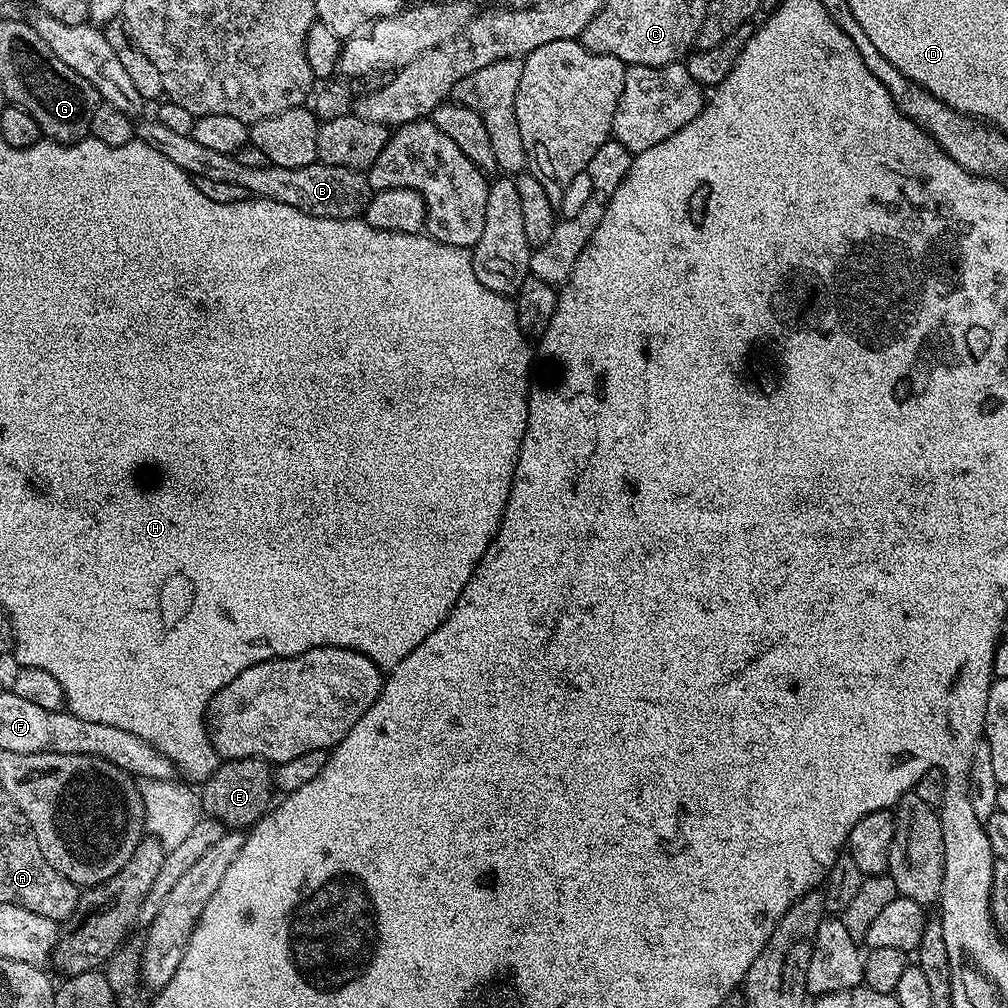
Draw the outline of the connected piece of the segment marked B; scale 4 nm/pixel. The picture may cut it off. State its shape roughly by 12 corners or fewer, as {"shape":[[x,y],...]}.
{"shape":[[141,119],[135,137],[190,176],[242,186],[308,216],[354,220],[367,175],[319,162],[244,166]]}

